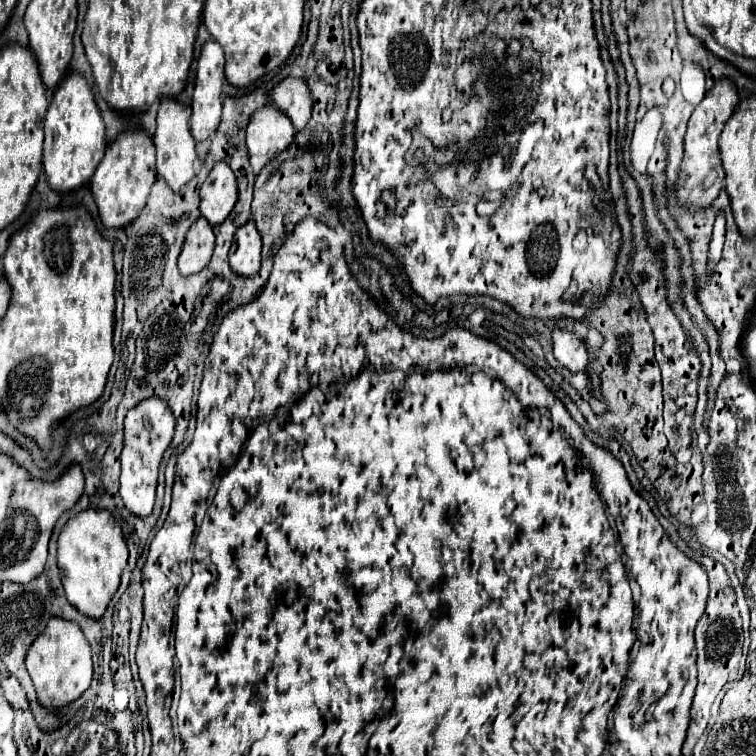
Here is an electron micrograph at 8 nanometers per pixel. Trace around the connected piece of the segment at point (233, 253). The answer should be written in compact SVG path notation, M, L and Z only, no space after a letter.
M247 221L237 229L231 241L229 267L239 277L251 277L259 271L259 265L261 265L261 237L253 221Z

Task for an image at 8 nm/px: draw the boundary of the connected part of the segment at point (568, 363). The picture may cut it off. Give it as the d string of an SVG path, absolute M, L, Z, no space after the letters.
M553 331L553 353L555 359L573 375L585 373L589 365L589 355L585 343L579 341L573 333L567 331Z

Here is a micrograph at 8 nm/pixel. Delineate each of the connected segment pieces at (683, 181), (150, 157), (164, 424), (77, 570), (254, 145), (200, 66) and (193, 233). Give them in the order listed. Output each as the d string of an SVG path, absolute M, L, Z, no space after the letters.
M719 79L705 93L703 101L695 107L695 111L689 119L689 125L687 125L685 157L683 157L681 171L679 171L679 177L675 183L679 203L707 207L719 195L723 181L725 181L725 171L723 171L721 155L719 155L719 135L721 135L725 121L731 117L733 109L737 107L737 103L739 103L739 91L735 91L735 83L731 83L731 79Z
M143 129L123 131L113 143L107 145L107 151L91 177L91 193L99 209L99 217L105 227L125 227L131 223L141 209L145 207L151 185L155 183L155 147L151 135Z
M149 397L145 401L141 401L137 407L133 407L127 413L127 417L123 421L125 445L121 451L121 489L119 489L119 493L121 493L125 507L133 515L147 517L153 511L159 463L163 459L165 449L173 441L175 425L177 425L177 421L175 421L175 415L173 415L169 403L159 397Z
M87 509L71 517L57 539L57 565L67 601L83 615L101 619L107 603L119 587L127 555L121 525L107 509Z
M269 105L257 109L247 125L247 151L255 175L259 175L261 169L281 151L285 151L293 139L295 129L281 111L275 111L275 107Z
M209 39L197 57L197 77L193 87L191 133L197 141L207 139L219 125L221 117L221 85L225 81L225 57L217 41Z
M199 217L187 231L187 239L185 239L181 255L177 259L179 273L183 277L189 277L189 275L195 275L197 271L201 271L211 259L213 245L215 245L213 229L207 223L207 219Z

